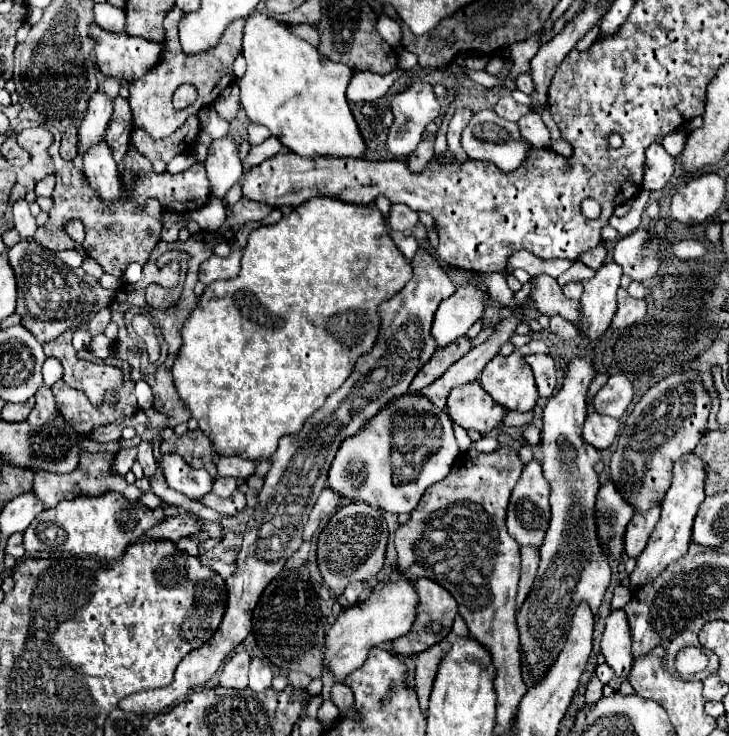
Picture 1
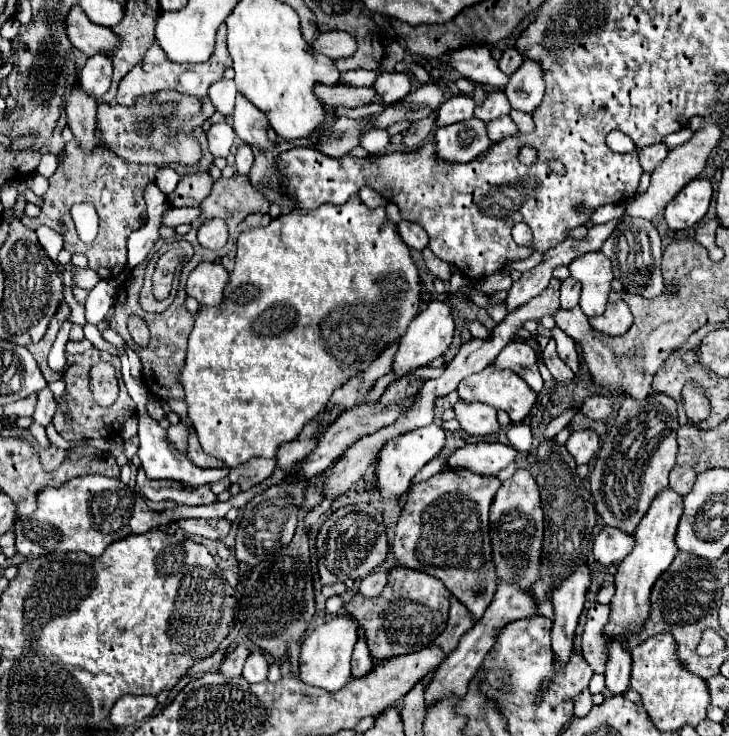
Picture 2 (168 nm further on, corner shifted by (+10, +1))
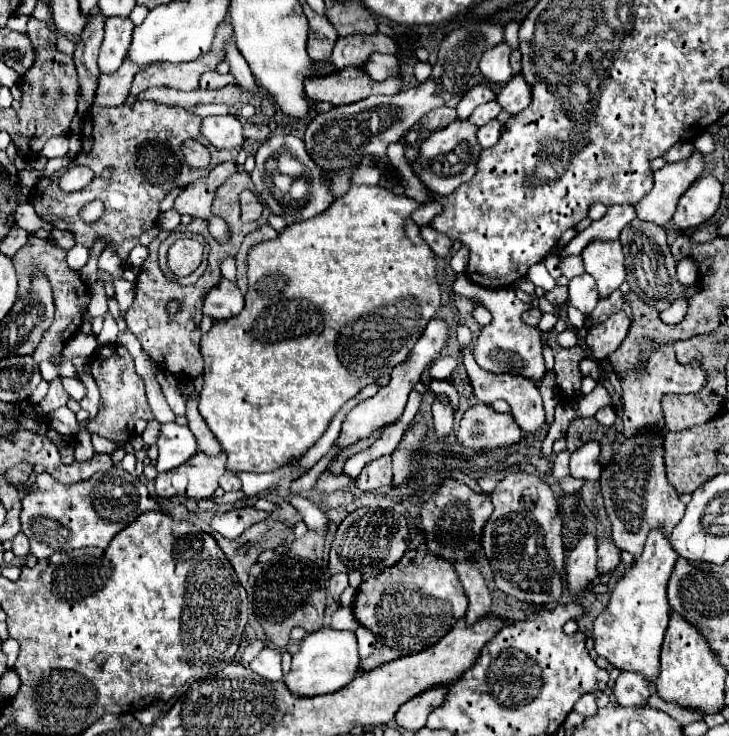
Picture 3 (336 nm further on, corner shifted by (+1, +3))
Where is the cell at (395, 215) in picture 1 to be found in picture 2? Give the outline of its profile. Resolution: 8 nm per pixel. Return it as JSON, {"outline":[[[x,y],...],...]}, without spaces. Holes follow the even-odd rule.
{"outline":[[[401,220],[397,224],[397,232],[399,236],[403,238],[403,242],[415,250],[423,250],[427,246],[427,232],[415,224],[415,222],[407,222],[407,220]]]}

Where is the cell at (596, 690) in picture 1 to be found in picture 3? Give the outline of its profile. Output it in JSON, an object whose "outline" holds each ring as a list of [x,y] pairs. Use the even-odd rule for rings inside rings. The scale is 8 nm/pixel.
{"outline":[[[590,692],[590,694],[582,696],[582,698],[574,704],[574,712],[582,714],[582,716],[586,716],[586,718],[588,718],[588,716],[594,716],[596,710],[598,710],[598,706],[596,706],[596,698],[598,698],[596,692]]]}

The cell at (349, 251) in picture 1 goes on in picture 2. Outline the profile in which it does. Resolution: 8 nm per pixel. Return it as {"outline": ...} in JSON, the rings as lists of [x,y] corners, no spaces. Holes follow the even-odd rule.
{"outline":[[[359,196],[349,198],[349,202],[345,202],[341,206],[325,204],[311,212],[281,214],[279,218],[271,220],[269,226],[249,228],[249,230],[241,232],[241,236],[237,240],[235,268],[225,286],[223,302],[219,306],[201,306],[199,308],[199,312],[195,316],[195,326],[189,334],[185,366],[181,370],[181,384],[183,384],[185,396],[187,396],[185,402],[187,402],[187,410],[189,410],[189,422],[195,430],[203,450],[215,458],[221,458],[227,468],[235,468],[253,456],[273,458],[277,452],[277,446],[281,442],[291,442],[293,438],[297,438],[297,434],[301,432],[305,422],[315,418],[325,408],[335,386],[347,382],[353,374],[357,374],[359,370],[369,366],[369,362],[373,358],[377,358],[377,354],[391,340],[397,340],[405,334],[409,322],[419,312],[419,304],[421,304],[419,292],[421,292],[419,272],[417,272],[415,262],[411,260],[409,246],[399,238],[395,224],[385,222],[385,208],[369,210],[361,202]]]}

